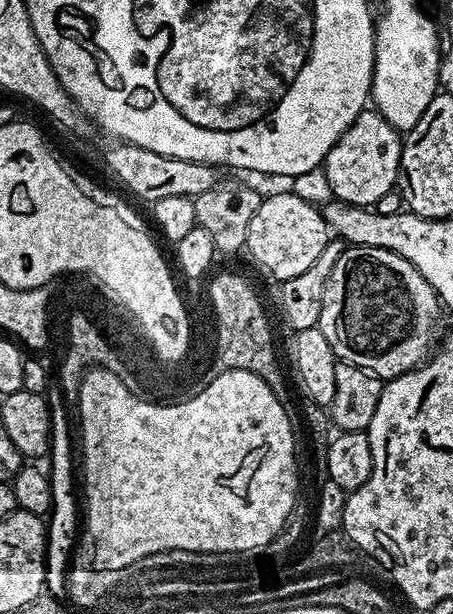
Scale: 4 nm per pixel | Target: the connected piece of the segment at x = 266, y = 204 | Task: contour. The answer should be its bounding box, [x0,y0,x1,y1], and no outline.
[245,191,329,283]

